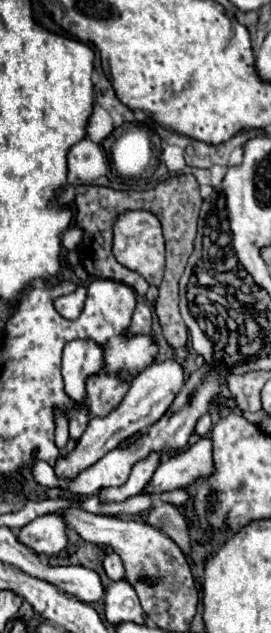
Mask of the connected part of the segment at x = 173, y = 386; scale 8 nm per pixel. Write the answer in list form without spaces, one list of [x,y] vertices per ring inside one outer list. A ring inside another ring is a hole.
[[[162,361],[162,363],[152,363],[150,367],[146,367],[132,383],[128,393],[124,395],[124,399],[120,401],[120,407],[116,407],[116,411],[110,411],[106,417],[92,417],[88,423],[88,429],[84,431],[84,435],[78,439],[78,445],[74,451],[68,453],[68,457],[60,457],[54,471],[58,477],[76,477],[82,469],[88,469],[90,465],[94,465],[100,457],[104,457],[108,451],[116,449],[120,443],[124,443],[126,439],[146,431],[152,423],[156,423],[172,405],[176,393],[182,389],[184,385],[184,371],[176,361]]]

